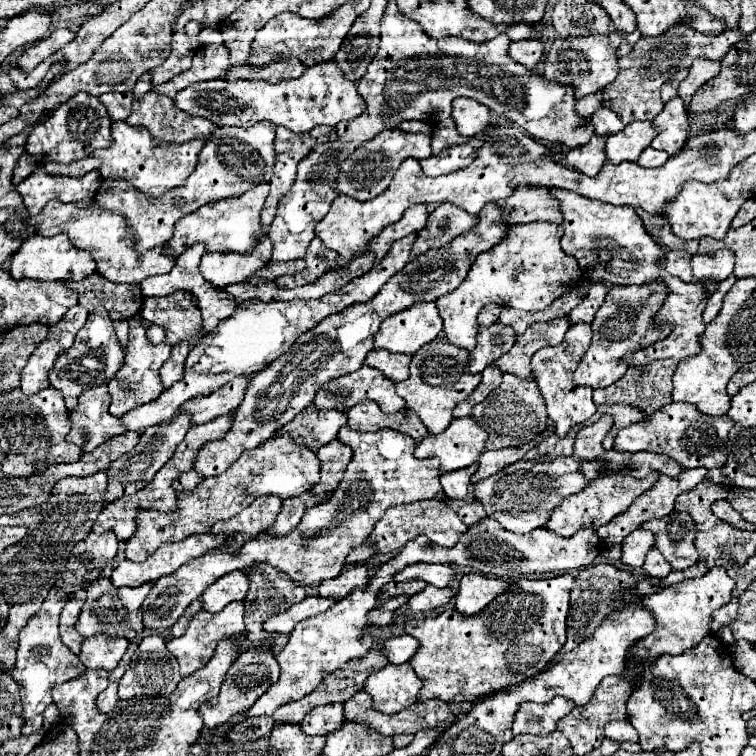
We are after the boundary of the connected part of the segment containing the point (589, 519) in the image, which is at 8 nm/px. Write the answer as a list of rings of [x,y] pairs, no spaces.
[[[651,472],[645,478],[633,478],[627,474],[605,474],[595,478],[593,482],[589,482],[581,492],[567,496],[565,500],[561,500],[561,504],[557,508],[553,508],[545,528],[559,534],[559,536],[569,536],[575,534],[581,528],[591,528],[597,530],[603,524],[611,522],[615,516],[623,514],[637,496],[641,496],[649,486],[655,484],[659,472]]]

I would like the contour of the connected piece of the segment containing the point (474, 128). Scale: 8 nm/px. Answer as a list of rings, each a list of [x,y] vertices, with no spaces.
[[[455,98],[451,118],[461,136],[475,136],[489,124],[489,108],[473,98]]]

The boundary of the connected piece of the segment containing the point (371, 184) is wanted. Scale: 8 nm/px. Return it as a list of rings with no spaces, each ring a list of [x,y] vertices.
[[[389,128],[379,132],[373,140],[361,144],[353,154],[349,154],[349,158],[345,158],[341,164],[337,164],[339,174],[337,174],[337,182],[335,188],[339,194],[351,196],[355,200],[367,202],[375,196],[379,196],[389,182],[393,180],[399,164],[403,160],[407,160],[409,156],[415,156],[417,160],[425,158],[431,154],[431,136],[427,134],[411,134],[411,132],[403,132],[399,128]]]

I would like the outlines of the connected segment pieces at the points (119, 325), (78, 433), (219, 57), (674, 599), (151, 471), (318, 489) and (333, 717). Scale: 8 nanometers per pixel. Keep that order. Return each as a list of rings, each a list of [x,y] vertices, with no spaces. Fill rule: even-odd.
[[[115,320],[113,322],[113,328],[115,328],[117,338],[121,342],[121,348],[125,352],[127,350],[127,342],[129,342],[129,326],[127,326],[127,320]]]
[[[107,384],[81,392],[77,408],[67,412],[71,420],[71,432],[65,440],[77,444],[85,452],[93,452],[111,436],[125,434],[125,424],[109,414],[109,404],[111,394]]]
[[[209,44],[197,50],[192,60],[192,67],[187,72],[182,72],[166,83],[155,86],[155,92],[174,98],[177,91],[194,82],[207,81],[225,76],[229,70],[229,50],[225,44]]]
[[[711,568],[705,576],[689,578],[677,584],[671,584],[671,588],[663,588],[661,592],[653,596],[645,596],[643,604],[649,606],[657,620],[657,628],[647,638],[641,638],[631,646],[633,662],[631,664],[645,664],[653,662],[661,654],[681,654],[687,648],[699,644],[705,636],[709,636],[709,624],[711,624],[711,612],[721,608],[731,600],[731,592],[735,588],[735,582],[727,576],[725,568]]]
[[[177,416],[173,418],[169,424],[157,424],[157,426],[149,426],[143,434],[139,444],[133,448],[133,452],[127,452],[125,456],[119,456],[107,470],[107,492],[103,496],[103,502],[109,504],[113,500],[119,500],[125,494],[135,494],[141,488],[145,488],[153,476],[157,474],[157,470],[161,470],[165,466],[165,462],[173,456],[175,448],[179,446],[179,442],[185,438],[187,430],[191,428],[189,424],[189,416]]]
[[[333,440],[333,442],[325,444],[317,452],[317,458],[321,460],[321,480],[313,488],[313,492],[319,496],[325,492],[333,492],[339,486],[343,472],[347,468],[347,464],[351,462],[351,456],[353,456],[351,446],[343,444],[341,440]]]
[[[325,704],[313,708],[305,720],[301,722],[301,730],[305,734],[327,736],[343,726],[343,706],[341,704]]]

